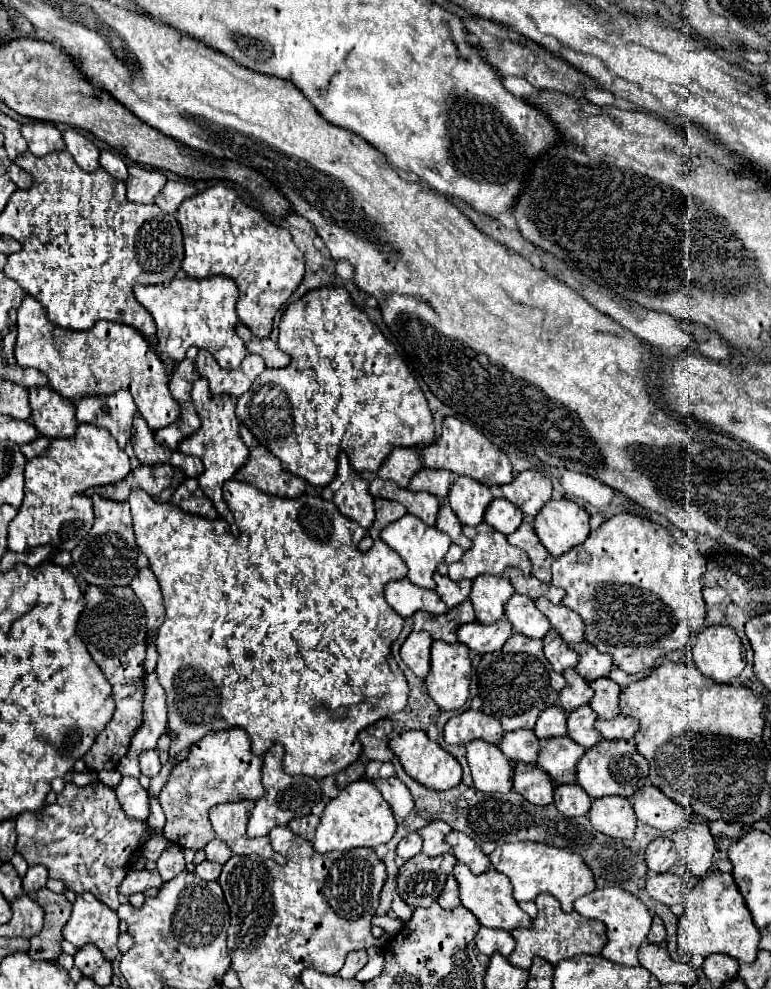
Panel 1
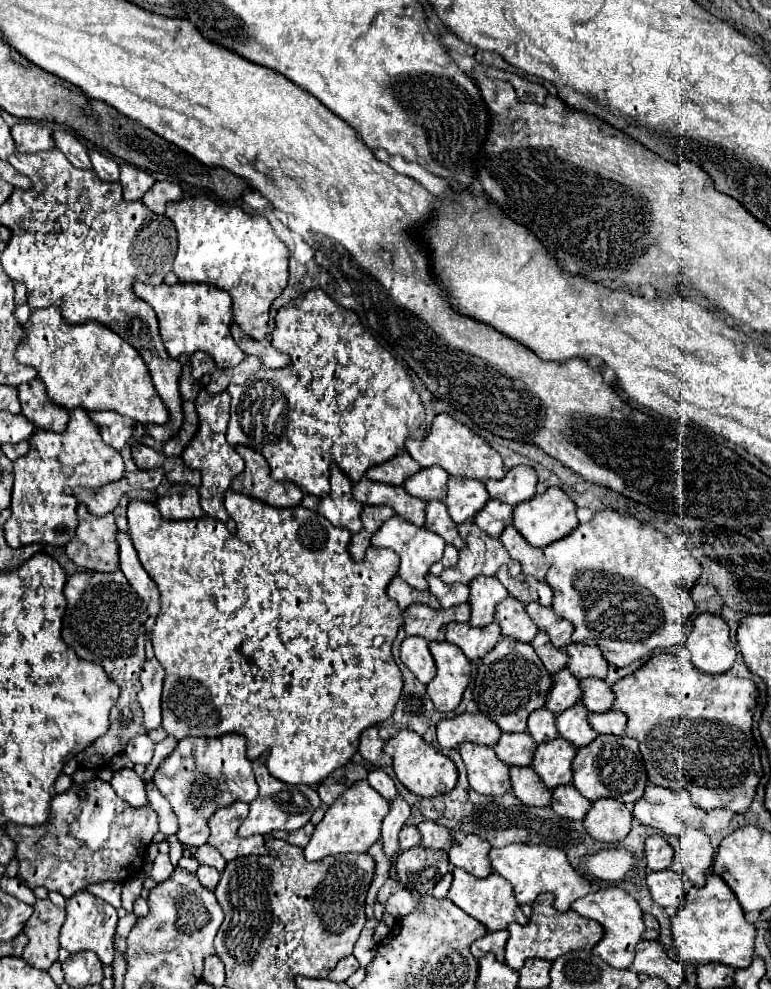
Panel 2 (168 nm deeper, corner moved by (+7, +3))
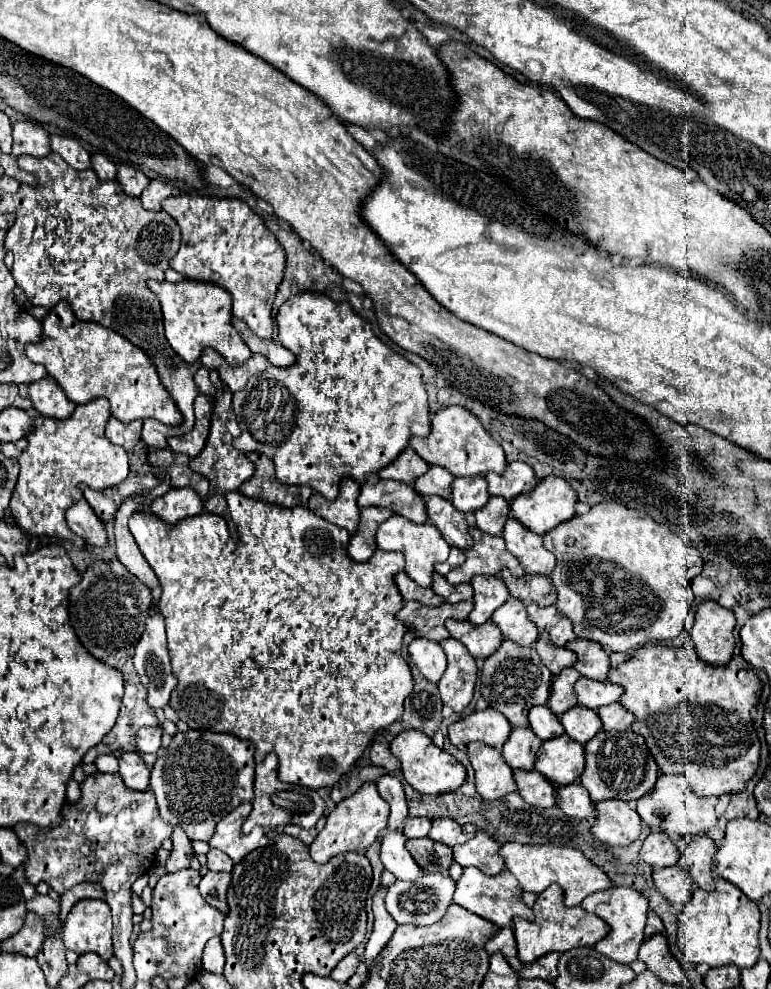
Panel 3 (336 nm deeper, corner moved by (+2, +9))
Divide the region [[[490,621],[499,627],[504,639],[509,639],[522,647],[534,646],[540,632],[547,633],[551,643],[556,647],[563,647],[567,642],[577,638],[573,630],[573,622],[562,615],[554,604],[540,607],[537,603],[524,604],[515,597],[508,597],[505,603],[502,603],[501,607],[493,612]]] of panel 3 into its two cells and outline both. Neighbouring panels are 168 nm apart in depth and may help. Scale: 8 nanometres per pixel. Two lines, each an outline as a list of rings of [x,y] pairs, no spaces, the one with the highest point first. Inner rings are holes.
[[[508,597],[493,612],[490,621],[493,621],[504,639],[509,639],[522,647],[532,647],[539,638],[537,626],[527,616],[526,604],[515,597]]]
[[[537,603],[526,604],[529,620],[537,626],[539,632],[549,635],[551,643],[563,647],[569,641],[577,638],[573,630],[573,622],[562,615],[556,605],[540,607]]]

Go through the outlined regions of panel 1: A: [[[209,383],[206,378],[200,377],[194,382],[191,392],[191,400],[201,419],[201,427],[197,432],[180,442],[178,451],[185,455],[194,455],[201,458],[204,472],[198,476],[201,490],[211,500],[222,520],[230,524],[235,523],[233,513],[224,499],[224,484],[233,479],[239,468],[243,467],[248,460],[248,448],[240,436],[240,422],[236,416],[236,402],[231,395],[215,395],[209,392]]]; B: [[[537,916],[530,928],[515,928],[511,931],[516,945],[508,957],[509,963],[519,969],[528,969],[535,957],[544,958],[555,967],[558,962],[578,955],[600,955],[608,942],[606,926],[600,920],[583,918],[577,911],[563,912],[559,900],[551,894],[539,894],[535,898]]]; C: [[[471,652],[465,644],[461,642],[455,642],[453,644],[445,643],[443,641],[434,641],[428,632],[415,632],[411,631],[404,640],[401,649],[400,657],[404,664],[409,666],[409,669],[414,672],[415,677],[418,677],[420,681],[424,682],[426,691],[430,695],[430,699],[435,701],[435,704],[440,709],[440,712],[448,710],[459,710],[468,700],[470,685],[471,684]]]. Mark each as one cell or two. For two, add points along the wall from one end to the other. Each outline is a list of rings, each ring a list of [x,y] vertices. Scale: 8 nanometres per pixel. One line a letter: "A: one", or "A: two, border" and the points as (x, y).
A: one
B: one
C: two, border (434, 641), (429, 652), (430, 669), (423, 681)

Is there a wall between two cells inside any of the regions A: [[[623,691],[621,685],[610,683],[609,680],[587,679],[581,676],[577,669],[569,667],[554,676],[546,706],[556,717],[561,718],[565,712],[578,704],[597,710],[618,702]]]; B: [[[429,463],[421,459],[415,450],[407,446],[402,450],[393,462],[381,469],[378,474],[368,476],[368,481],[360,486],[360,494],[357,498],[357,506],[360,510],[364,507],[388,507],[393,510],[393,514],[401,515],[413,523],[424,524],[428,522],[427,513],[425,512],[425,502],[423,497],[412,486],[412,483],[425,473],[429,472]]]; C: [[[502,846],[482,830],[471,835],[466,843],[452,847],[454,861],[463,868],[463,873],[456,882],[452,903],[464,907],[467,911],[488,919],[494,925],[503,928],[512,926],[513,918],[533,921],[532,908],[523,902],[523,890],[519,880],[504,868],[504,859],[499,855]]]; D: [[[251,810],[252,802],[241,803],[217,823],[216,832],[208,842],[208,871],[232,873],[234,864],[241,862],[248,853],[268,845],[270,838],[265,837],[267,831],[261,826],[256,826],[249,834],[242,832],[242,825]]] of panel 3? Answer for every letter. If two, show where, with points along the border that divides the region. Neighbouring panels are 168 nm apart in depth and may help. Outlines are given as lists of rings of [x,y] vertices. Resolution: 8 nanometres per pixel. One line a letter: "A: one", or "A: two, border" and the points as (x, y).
A: two, border (582, 676), (573, 686), (578, 703)
B: two, border (377, 476), (401, 480), (411, 485)
C: two, border (464, 867), (476, 866), (486, 874), (491, 875), (501, 872), (504, 868)
D: two, border (210, 849), (222, 850), (234, 863)

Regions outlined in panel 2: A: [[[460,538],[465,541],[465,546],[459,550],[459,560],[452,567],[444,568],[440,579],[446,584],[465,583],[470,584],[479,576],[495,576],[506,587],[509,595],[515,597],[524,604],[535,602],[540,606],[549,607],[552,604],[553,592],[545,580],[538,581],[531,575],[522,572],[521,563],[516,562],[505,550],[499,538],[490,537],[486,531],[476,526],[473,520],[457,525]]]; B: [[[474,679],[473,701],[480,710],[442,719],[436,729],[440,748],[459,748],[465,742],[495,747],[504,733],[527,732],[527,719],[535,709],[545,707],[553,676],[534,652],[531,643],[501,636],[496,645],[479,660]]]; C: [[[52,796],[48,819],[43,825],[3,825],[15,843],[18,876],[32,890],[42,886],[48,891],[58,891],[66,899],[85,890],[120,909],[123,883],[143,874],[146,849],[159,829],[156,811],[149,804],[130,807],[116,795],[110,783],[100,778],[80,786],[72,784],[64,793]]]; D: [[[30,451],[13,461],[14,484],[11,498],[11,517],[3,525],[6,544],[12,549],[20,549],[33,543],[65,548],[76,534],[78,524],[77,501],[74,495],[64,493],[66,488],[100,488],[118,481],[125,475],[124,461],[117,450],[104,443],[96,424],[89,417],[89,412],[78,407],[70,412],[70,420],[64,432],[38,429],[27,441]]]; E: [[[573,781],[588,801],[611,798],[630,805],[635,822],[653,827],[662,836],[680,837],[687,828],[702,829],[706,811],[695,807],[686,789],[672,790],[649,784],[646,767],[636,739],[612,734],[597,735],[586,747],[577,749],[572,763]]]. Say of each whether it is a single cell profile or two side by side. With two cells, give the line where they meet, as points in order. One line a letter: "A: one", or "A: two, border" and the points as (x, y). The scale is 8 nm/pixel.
A: two, border (522, 572), (512, 576), (503, 565), (495, 575)
B: two, border (479, 712), (485, 714), (503, 731)
C: two, border (123, 882), (104, 880), (89, 884), (84, 889)
D: one
E: two, border (648, 783), (639, 798), (630, 805)

